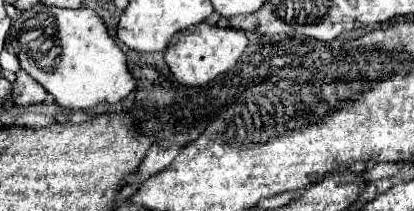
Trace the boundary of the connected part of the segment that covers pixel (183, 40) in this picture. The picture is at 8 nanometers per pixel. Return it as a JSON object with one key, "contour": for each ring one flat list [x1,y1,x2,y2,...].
{"contour":[[208,22,196,24,180,34,172,36,172,42,166,48,166,64,174,78,182,86,204,86,214,80,218,74,228,72,246,48,246,34,236,28,220,28]]}

